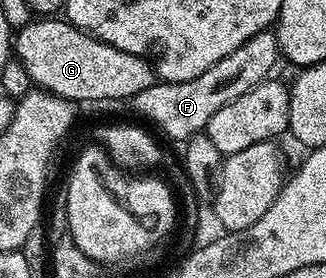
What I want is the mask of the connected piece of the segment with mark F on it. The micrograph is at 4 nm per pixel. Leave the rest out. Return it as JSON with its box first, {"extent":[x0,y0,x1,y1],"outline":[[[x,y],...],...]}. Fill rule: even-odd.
{"extent":[131,30,279,142],"outline":[[[266,30],[247,38],[239,50],[231,50],[227,58],[219,58],[211,70],[203,70],[199,78],[187,82],[154,82],[147,90],[139,90],[131,101],[131,107],[142,116],[146,125],[158,128],[169,140],[184,142],[190,140],[197,132],[204,132],[207,122],[211,122],[211,114],[215,110],[223,110],[227,102],[235,102],[247,90],[256,84],[270,79],[273,67],[279,61],[277,38],[272,31]]]}

